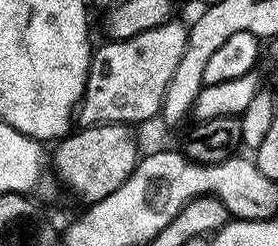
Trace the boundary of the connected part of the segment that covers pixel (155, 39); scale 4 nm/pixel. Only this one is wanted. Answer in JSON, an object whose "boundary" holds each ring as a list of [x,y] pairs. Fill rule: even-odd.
{"boundary":[[[168,22],[125,41],[107,42],[100,52],[98,49],[91,58],[83,103],[123,104],[123,96],[119,96],[119,100],[111,100],[111,92],[135,88],[135,96],[127,96],[127,104],[163,104],[173,82],[173,74],[177,74],[177,66],[181,66],[181,58],[185,58],[187,49],[188,25],[175,23]],[[139,92],[143,92],[143,96],[139,96]]]}

